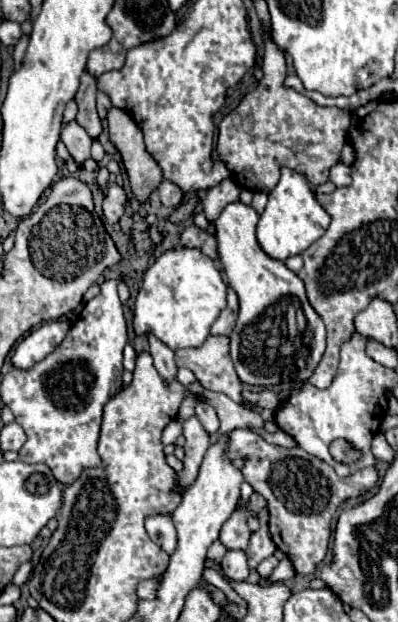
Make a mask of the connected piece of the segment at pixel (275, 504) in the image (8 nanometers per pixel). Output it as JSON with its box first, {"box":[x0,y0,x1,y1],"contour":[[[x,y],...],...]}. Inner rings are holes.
{"box":[229,430,377,576],"contour":[[[233,430],[229,436],[229,458],[241,458],[243,474],[247,474],[247,482],[267,500],[269,508],[269,532],[277,548],[293,562],[299,576],[315,572],[317,564],[327,554],[327,544],[331,536],[331,518],[335,510],[347,500],[355,498],[377,482],[375,468],[363,468],[347,478],[339,478],[335,470],[323,460],[293,448],[281,448],[267,444],[261,436],[251,430]],[[321,484],[321,488],[319,488]]]}

